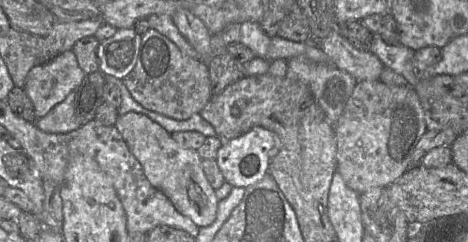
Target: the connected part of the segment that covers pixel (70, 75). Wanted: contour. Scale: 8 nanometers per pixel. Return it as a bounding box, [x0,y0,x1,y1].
[24,50,85,119]

